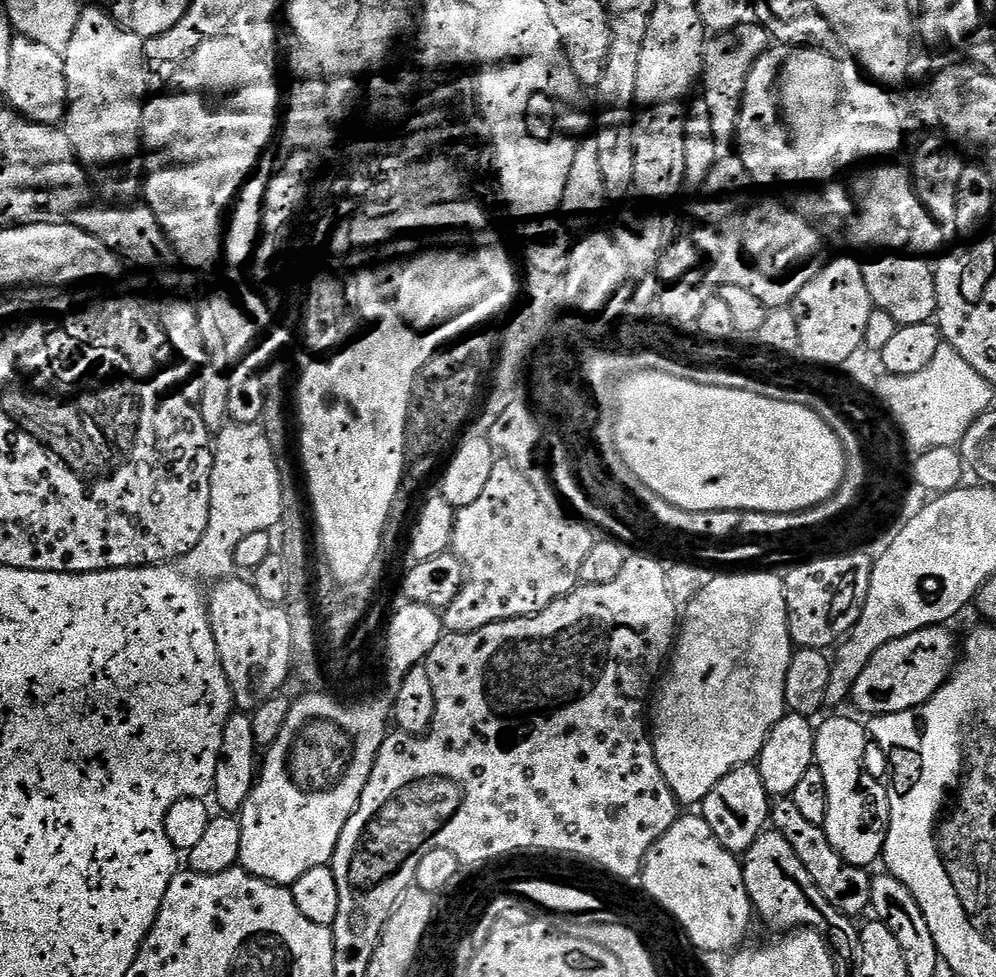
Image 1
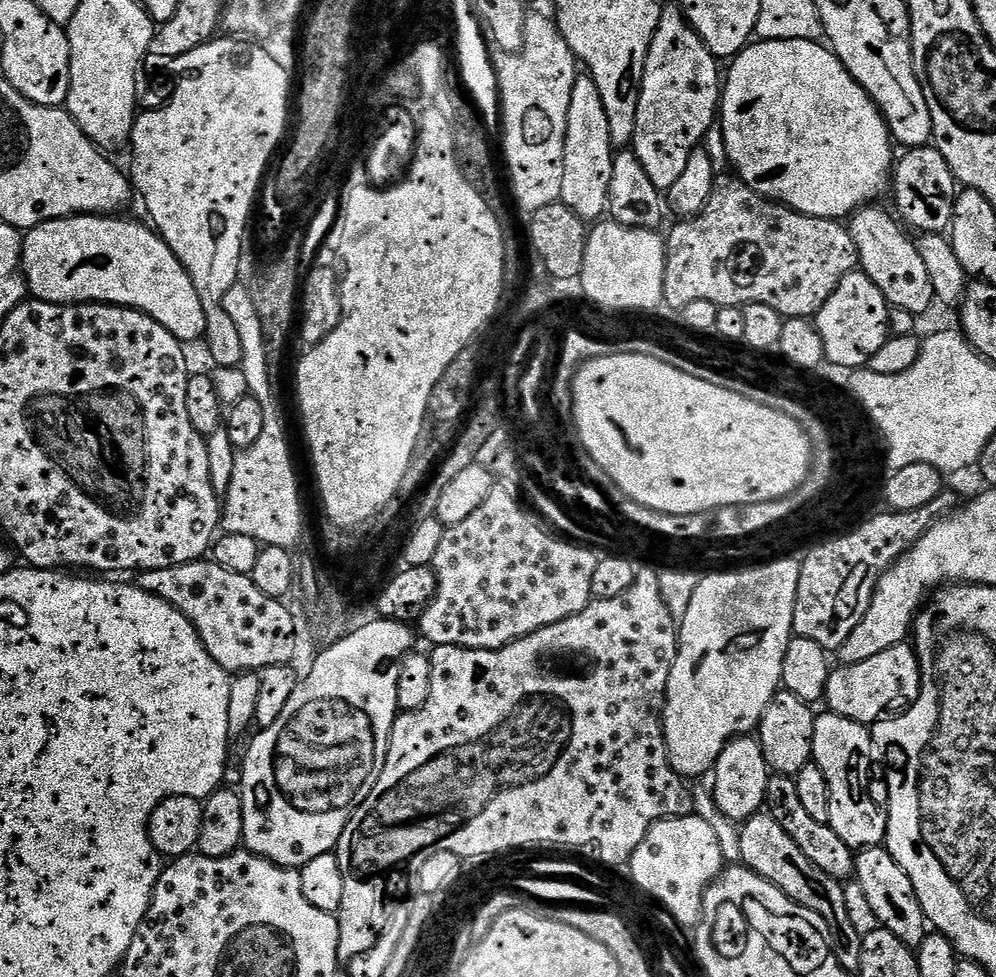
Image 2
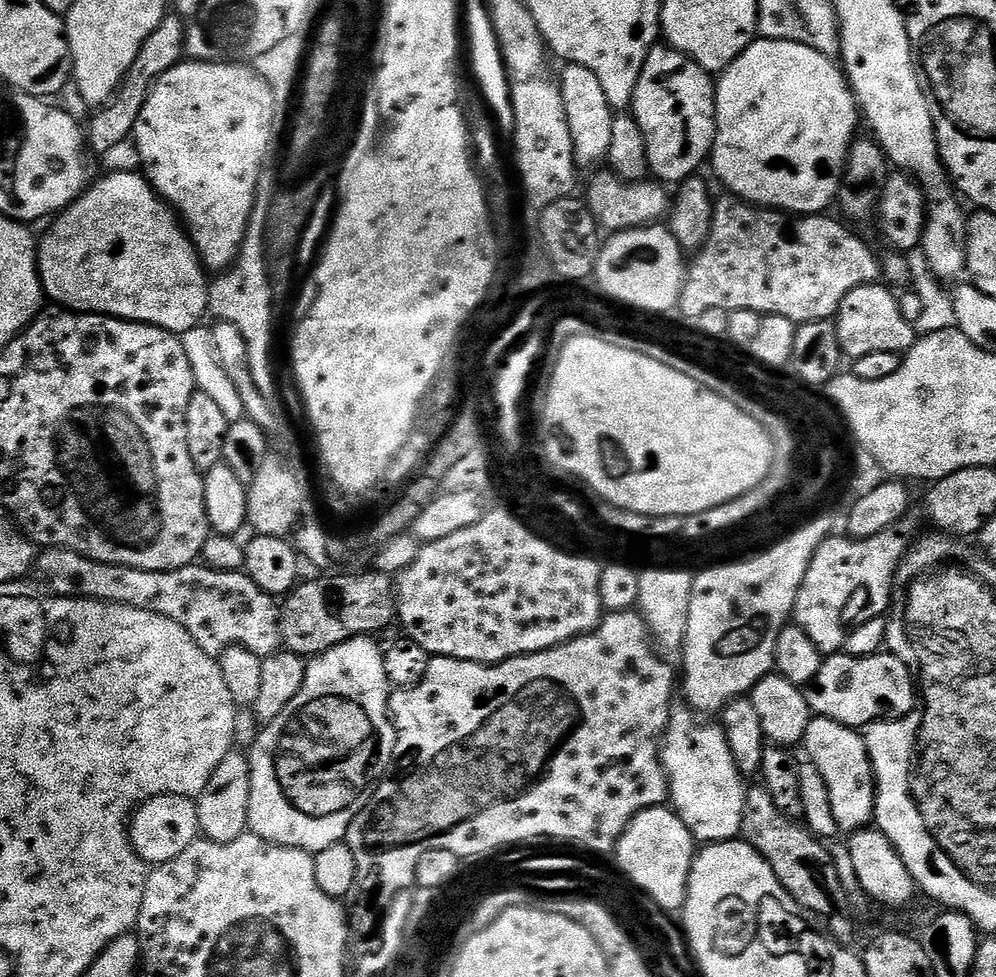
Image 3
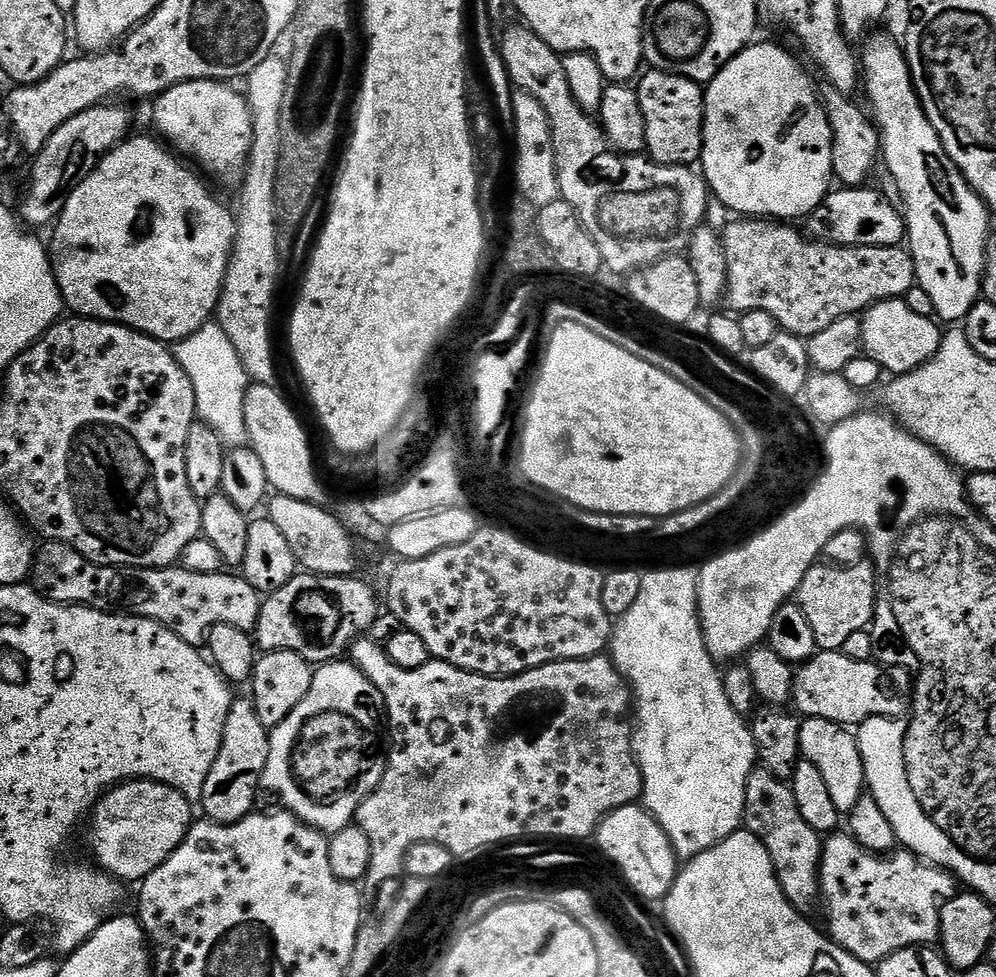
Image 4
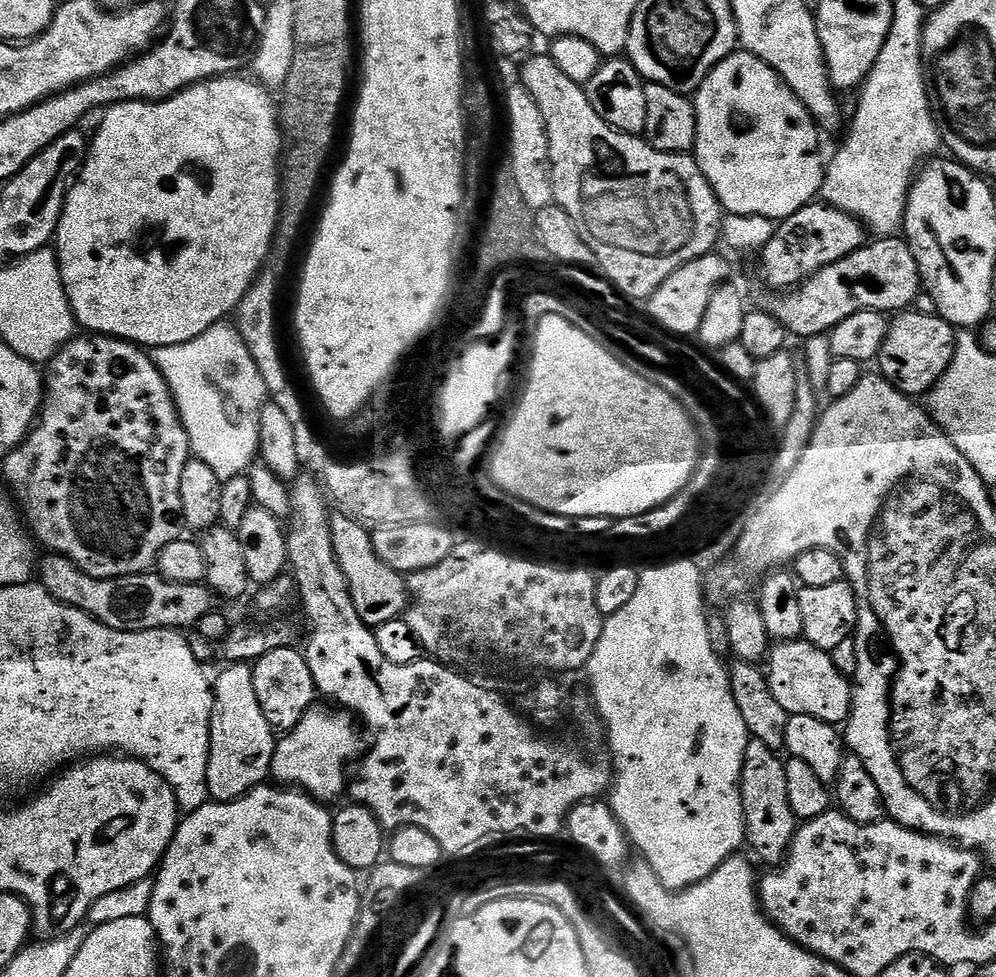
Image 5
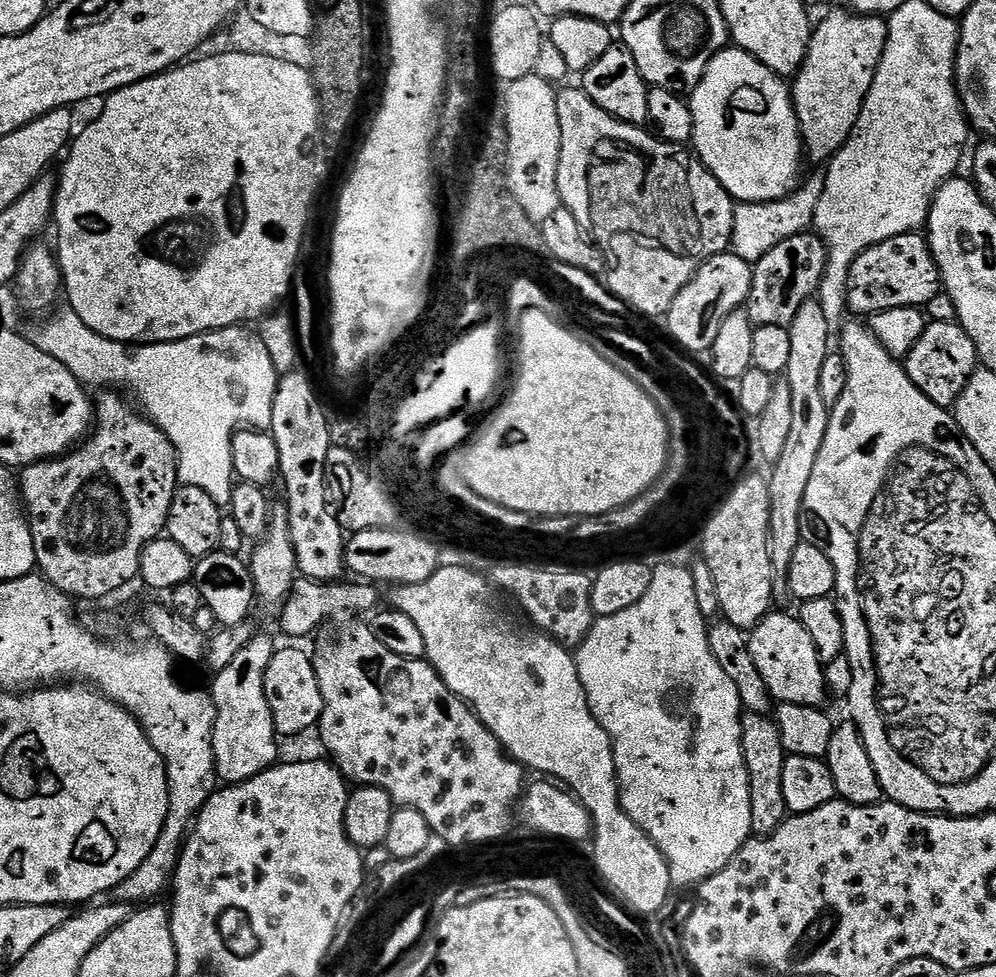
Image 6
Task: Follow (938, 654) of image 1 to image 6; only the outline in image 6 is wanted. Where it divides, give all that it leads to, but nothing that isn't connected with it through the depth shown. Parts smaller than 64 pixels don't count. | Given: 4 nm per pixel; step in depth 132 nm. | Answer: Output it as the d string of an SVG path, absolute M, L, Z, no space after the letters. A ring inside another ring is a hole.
M773 610L758 627L751 629L748 645L750 658L754 658L754 666L758 666L758 674L762 674L762 682L766 682L773 701L807 708L823 705L824 696L829 695L824 682L825 665L818 658L818 650L814 650L814 638L810 638L800 619Z

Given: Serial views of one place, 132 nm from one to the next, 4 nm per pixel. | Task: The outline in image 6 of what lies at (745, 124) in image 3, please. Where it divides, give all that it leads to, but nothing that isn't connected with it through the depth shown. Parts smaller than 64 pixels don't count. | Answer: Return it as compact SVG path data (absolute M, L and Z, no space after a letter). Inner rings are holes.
M735 46L725 47L706 66L706 74L690 94L694 130L691 143L701 164L711 172L733 201L741 204L774 202L796 191L801 183L800 163L805 163L804 140L800 137L800 123L792 105L789 85L758 58Z

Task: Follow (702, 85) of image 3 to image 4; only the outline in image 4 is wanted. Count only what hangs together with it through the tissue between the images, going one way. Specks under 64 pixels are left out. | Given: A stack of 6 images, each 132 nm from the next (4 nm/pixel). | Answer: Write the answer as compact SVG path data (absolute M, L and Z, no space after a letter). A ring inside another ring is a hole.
M648 70L639 77L636 93L642 106L642 118L646 118L646 152L657 164L666 166L695 165L704 145L704 88L685 76L675 76L667 70Z

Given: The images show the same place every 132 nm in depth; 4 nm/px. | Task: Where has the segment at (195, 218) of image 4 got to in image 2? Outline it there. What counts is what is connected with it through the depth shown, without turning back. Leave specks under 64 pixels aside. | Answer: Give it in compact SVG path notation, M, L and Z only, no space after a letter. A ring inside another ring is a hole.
M67 216L23 233L20 266L27 291L47 304L116 304L137 308L166 326L181 342L200 340L206 314L190 274L147 223L110 216Z

